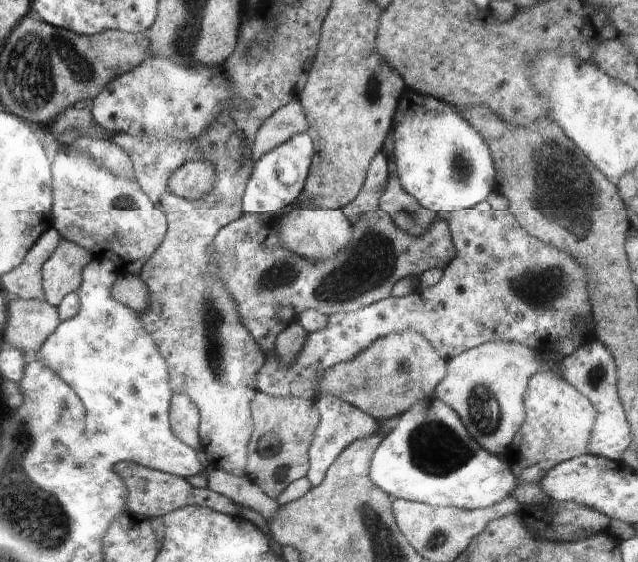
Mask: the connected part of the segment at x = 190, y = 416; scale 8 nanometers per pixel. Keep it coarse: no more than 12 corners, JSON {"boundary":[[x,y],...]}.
{"boundary":[[173,393],[169,419],[173,433],[200,451],[200,414],[185,393]]}

